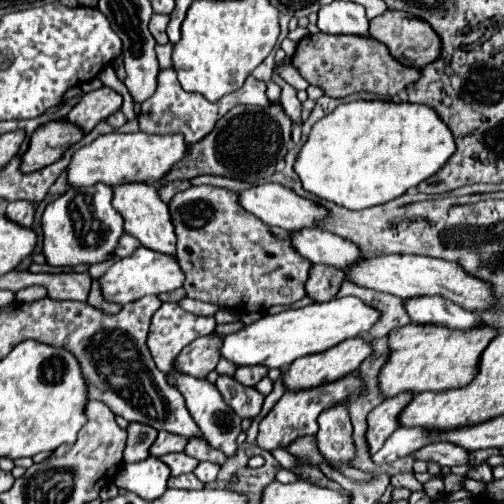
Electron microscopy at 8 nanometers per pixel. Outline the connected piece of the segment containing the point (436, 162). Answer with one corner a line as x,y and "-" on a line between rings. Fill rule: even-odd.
357,100
337,106
331,114
321,118
297,154
293,170
297,172
303,188
321,200
329,200
349,210
363,210
399,198
433,176
453,154
455,142
449,128
429,106
411,102
383,102
383,100

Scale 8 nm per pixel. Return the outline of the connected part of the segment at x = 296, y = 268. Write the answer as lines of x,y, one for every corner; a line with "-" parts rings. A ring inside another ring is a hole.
191,186
169,202
171,222
177,234
177,262
185,274
183,288
189,298
233,308
237,312
261,312
275,304
293,304
305,296
305,280
311,262
289,246
289,232
265,226
259,218
237,206
231,190
215,186

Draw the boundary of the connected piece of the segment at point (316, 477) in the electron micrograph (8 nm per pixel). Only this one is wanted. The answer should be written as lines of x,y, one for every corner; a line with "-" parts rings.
301,436
297,440
293,440
287,446
287,452
293,454
297,458
297,466
293,468
293,474
297,474
299,480
303,482
311,482
329,490
341,490
341,486
333,480
329,480
321,470
321,456
317,454
317,440
315,436

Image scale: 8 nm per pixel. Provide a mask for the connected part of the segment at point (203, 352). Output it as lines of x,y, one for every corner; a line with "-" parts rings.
209,334
209,336
193,340
175,358
173,370
179,372
179,374
189,374
193,378
207,378
207,374
211,370
215,370
215,366
219,362
219,358
217,358
217,338
219,336

